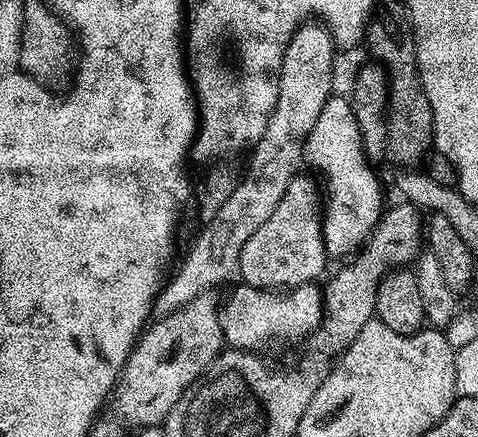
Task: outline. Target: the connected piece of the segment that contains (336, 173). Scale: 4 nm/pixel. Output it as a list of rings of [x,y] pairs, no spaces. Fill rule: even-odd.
[[[333,98],[326,102],[322,114],[318,114],[314,130],[308,136],[306,160],[320,171],[321,181],[328,180],[322,184],[326,193],[322,204],[324,251],[329,257],[351,257],[380,221],[385,204],[380,193],[380,180],[372,169],[375,167],[364,152],[358,118],[354,118],[354,110],[347,99]]]

